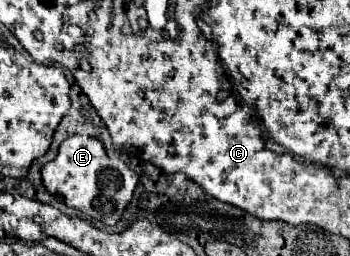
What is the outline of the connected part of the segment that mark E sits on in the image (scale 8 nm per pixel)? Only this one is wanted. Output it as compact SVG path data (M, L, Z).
M74 135L62 141L56 159L42 167L42 181L52 195L60 195L68 207L82 211L88 219L102 221L104 225L116 225L132 199L138 175L124 161L110 159L98 139Z

